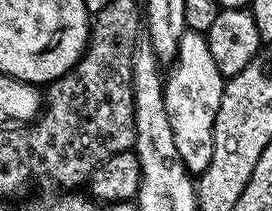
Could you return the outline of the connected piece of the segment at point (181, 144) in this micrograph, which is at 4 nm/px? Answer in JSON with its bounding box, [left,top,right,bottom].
[163,30,224,177]

